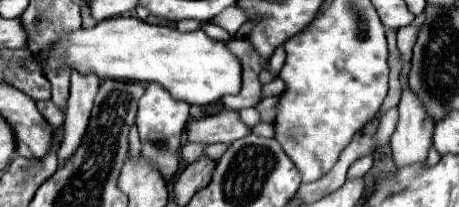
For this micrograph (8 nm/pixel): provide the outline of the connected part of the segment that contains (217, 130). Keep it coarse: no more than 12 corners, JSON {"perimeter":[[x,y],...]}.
{"perimeter":[[234,110],[194,120],[190,142],[228,142],[252,132]]}

